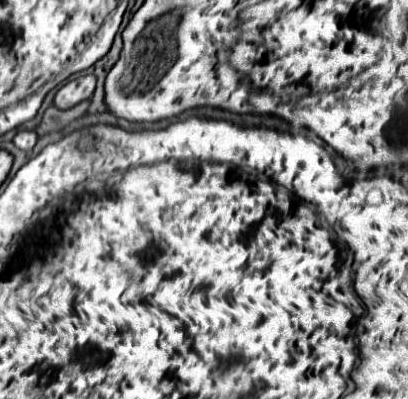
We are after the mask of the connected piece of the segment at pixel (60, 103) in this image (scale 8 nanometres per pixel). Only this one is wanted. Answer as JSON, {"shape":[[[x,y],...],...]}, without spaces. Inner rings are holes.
{"shape":[[[84,74],[84,76],[78,76],[78,78],[66,82],[66,84],[56,92],[54,106],[66,110],[66,108],[76,106],[76,104],[82,102],[82,100],[88,100],[88,98],[94,94],[96,82],[98,82],[98,80],[96,80],[94,74]]]}

